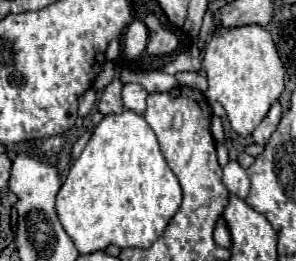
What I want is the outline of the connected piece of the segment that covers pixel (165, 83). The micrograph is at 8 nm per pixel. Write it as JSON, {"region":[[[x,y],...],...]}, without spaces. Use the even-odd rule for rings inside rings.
{"region":[[[122,70],[122,76],[120,80],[124,84],[128,82],[138,82],[142,84],[148,92],[168,92],[172,90],[174,86],[178,86],[176,78],[170,76],[170,74],[164,74],[164,72],[134,72],[134,70]]]}

